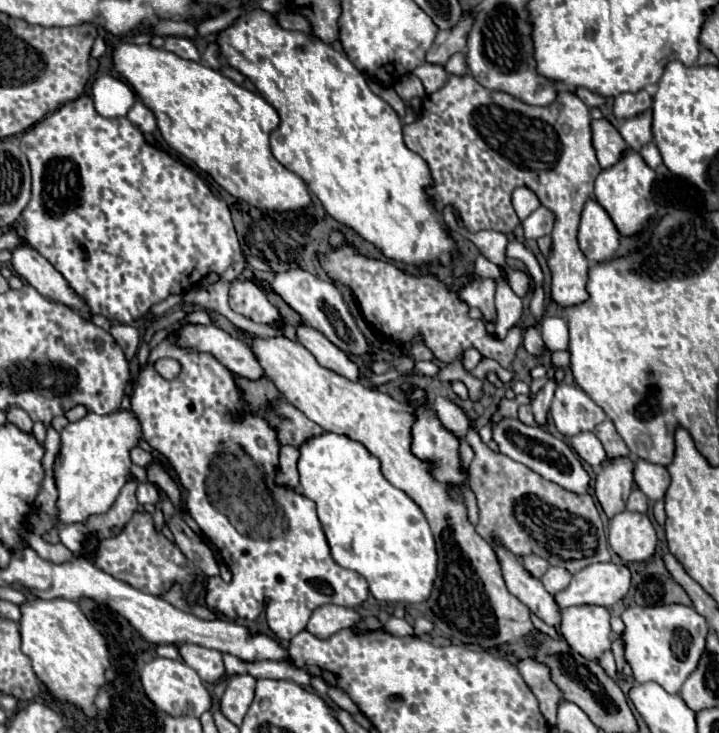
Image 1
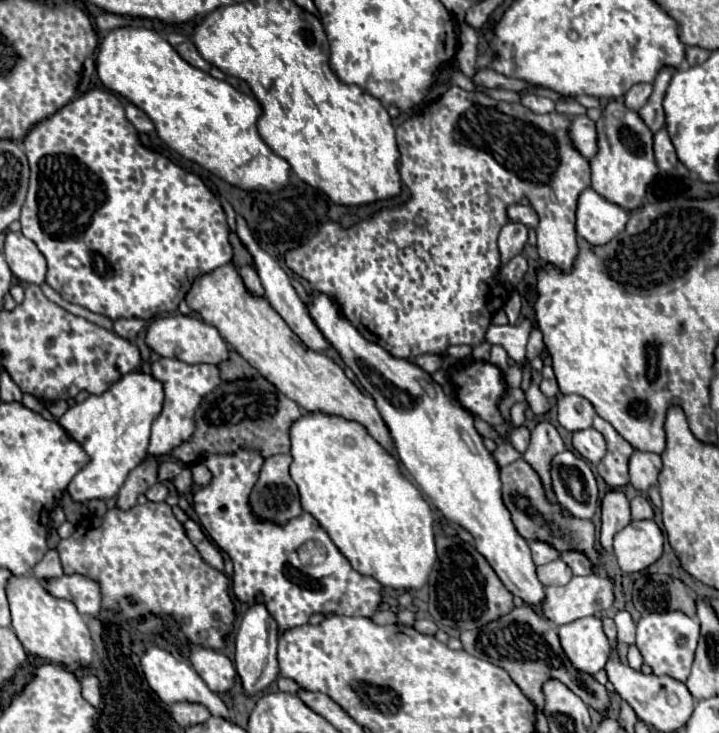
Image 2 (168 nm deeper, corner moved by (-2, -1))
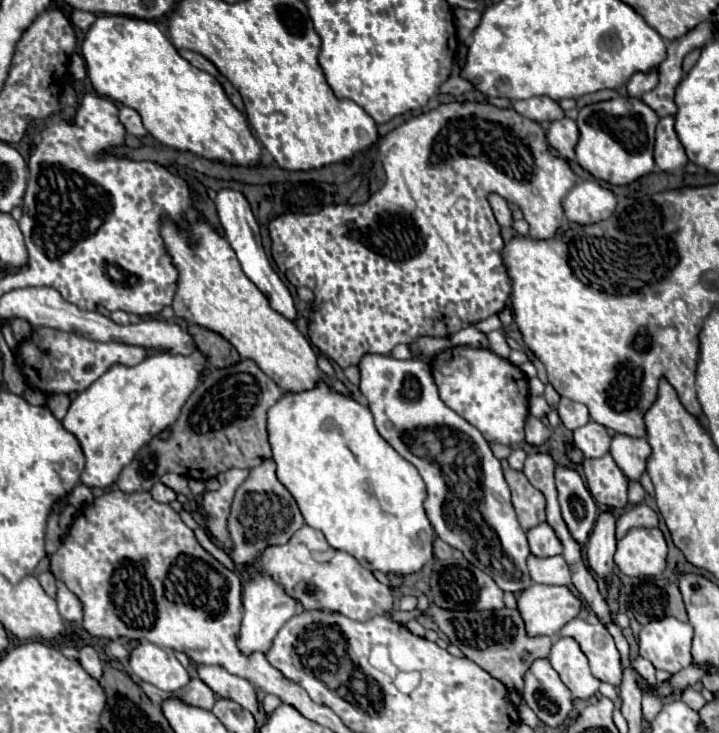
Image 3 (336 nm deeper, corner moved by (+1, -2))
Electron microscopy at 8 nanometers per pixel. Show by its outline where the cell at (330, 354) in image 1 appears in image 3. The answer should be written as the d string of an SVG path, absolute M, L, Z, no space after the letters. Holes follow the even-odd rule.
M223 189L217 193L217 199L215 199L215 205L217 205L217 213L219 213L219 219L221 219L221 225L225 229L225 237L229 241L229 245L233 247L233 251L237 253L239 261L241 261L241 267L245 271L245 275L259 287L259 291L267 297L269 305L281 313L285 319L289 321L295 321L297 319L297 309L295 309L295 303L293 303L293 297L287 289L287 285L281 281L281 277L275 273L273 265L269 263L267 255L265 255L265 249L261 245L261 235L259 235L259 225L251 213L251 207L247 203L247 199L237 193L237 191L231 191L231 189Z

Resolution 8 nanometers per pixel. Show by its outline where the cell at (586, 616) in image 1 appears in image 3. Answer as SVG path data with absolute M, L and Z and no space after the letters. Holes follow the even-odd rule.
M573 637L555 639L549 653L549 663L559 673L561 681L571 689L573 697L587 699L597 693L601 681L593 677L589 661Z

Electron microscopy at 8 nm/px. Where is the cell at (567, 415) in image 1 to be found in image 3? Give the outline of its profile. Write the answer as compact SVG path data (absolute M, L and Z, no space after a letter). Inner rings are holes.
M561 397L559 405L557 405L557 411L559 411L559 417L561 417L563 425L569 431L575 431L575 429L583 427L585 423L589 423L589 411L587 411L587 407L583 403Z

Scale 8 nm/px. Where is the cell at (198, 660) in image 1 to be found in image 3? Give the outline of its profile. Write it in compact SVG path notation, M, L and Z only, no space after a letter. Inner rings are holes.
M197 665L197 675L203 683L207 683L219 697L231 699L251 713L257 711L257 695L253 685L237 675L231 675L219 665Z

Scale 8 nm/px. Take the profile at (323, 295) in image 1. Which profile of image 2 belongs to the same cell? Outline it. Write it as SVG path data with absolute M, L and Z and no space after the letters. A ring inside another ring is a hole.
M312 296L308 312L324 338L328 338L338 350L344 364L352 368L358 382L374 398L376 408L388 426L398 458L428 500L448 522L462 526L474 536L474 548L488 560L502 584L514 596L520 596L526 604L542 604L544 586L536 576L528 542L520 538L508 508L502 502L500 466L486 450L482 436L476 432L472 414L454 406L442 386L420 366L410 360L394 358L382 346L364 340L340 314L332 296Z

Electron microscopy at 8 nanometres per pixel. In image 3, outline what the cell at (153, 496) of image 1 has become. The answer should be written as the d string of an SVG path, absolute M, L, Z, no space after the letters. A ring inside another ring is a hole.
M155 483L153 487L151 487L151 497L155 499L155 501L159 501L159 503L171 503L171 501L175 501L175 491L173 489L169 489L169 487L165 487L163 483Z

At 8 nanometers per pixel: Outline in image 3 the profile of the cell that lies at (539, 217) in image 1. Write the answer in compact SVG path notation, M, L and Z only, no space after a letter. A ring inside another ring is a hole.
M493 193L493 195L489 197L489 203L491 203L491 207L493 207L493 213L495 213L497 223L499 223L501 227L511 227L513 215L511 215L511 209L509 209L507 201L505 201L503 197L499 197L499 195Z

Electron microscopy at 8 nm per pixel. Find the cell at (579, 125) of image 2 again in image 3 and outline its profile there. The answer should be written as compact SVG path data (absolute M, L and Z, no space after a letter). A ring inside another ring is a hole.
M563 117L559 121L553 121L547 133L547 139L549 139L549 145L559 151L561 157L575 161L575 145L579 141L579 127L573 119Z

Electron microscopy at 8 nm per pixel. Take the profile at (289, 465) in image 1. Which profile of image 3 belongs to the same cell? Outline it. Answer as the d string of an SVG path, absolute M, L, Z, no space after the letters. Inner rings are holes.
M265 459L261 465L249 471L249 477L237 489L229 515L229 531L235 543L233 557L237 563L251 563L269 545L281 545L291 539L291 535L303 525L303 515L287 491L287 487L275 475L275 461Z

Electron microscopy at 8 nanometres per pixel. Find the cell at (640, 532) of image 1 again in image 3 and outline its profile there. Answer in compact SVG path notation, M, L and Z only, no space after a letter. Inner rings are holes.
M637 527L629 529L623 539L617 541L615 565L627 577L659 575L665 569L667 543L661 529Z

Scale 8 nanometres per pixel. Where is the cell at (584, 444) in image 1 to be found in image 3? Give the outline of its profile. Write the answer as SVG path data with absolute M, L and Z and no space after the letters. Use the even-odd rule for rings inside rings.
M589 421L585 427L573 431L573 445L583 453L585 459L609 453L609 443L611 439L607 437L605 427L595 421Z

